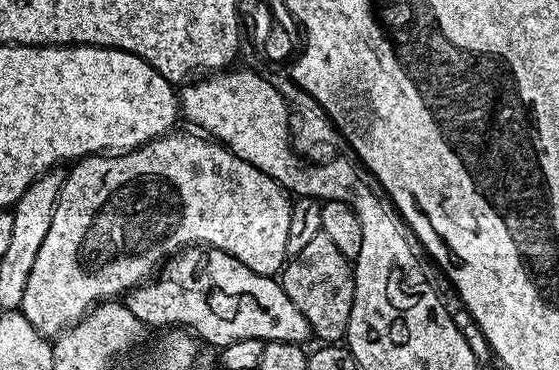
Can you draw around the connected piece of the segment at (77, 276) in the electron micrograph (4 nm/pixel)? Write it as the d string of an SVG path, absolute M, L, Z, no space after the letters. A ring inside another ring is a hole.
M174 130L158 139L152 140L142 148L134 148L129 152L87 156L76 161L73 169L68 169L65 181L61 187L61 197L57 199L55 214L51 218L51 230L47 230L47 238L43 238L43 246L39 246L39 254L35 254L35 266L31 266L31 274L27 274L27 290L23 290L23 302L19 311L35 326L35 330L46 338L55 338L60 332L78 324L88 314L89 309L98 302L104 302L128 293L130 288L138 287L150 279L171 256L190 246L208 246L218 248L231 254L243 266L255 270L260 276L276 277L282 271L287 257L287 229L291 226L291 210L293 205L286 189L276 184L263 170L251 166L243 158L229 151L224 144L214 142L201 134L184 136L180 130Z

